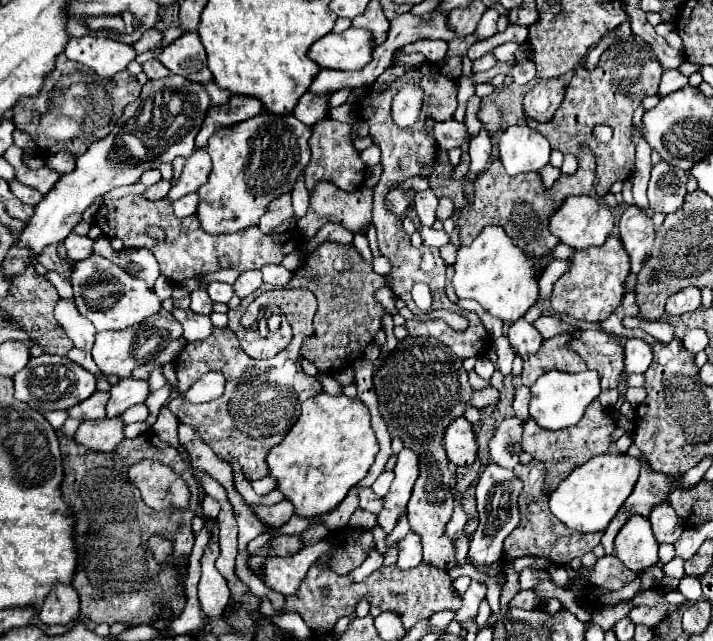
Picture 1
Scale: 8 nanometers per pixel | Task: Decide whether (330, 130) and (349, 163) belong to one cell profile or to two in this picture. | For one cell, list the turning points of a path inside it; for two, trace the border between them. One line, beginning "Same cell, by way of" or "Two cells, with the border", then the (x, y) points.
Same cell, by way of (331, 155)

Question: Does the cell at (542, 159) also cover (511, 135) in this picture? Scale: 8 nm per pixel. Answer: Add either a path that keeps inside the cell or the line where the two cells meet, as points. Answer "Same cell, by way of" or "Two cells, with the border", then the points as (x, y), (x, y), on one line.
Same cell, by way of (526, 150)

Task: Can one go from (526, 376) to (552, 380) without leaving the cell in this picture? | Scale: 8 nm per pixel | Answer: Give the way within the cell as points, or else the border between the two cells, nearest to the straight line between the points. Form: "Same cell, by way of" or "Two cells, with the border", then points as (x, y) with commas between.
Two cells, with the border (530, 388), (530, 386), (534, 383), (534, 380), (537, 380), (542, 374), (547, 373), (547, 371), (557, 370), (573, 374), (587, 370)

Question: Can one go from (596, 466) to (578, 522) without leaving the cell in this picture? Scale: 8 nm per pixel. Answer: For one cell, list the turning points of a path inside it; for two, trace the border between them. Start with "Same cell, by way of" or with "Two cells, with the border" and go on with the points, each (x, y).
Same cell, by way of (585, 494)

